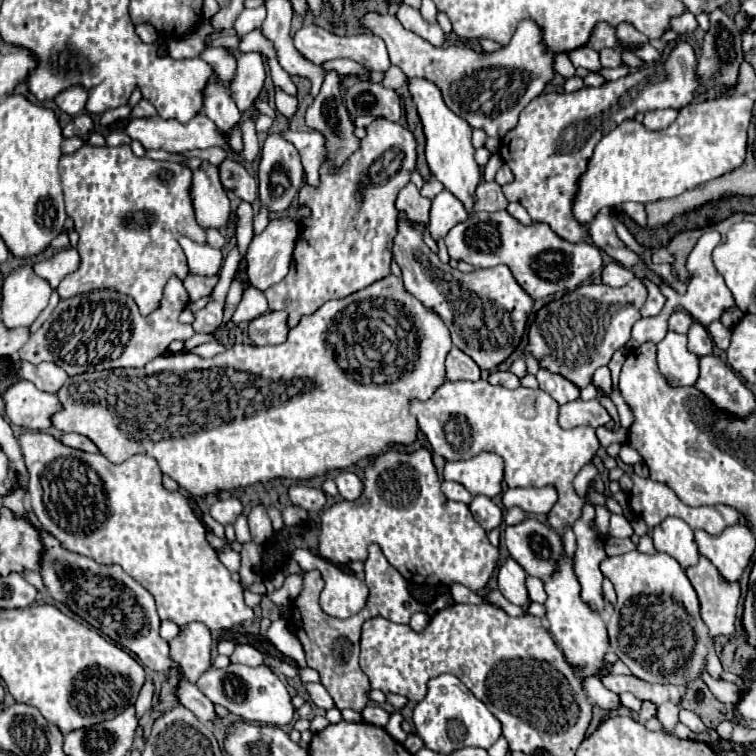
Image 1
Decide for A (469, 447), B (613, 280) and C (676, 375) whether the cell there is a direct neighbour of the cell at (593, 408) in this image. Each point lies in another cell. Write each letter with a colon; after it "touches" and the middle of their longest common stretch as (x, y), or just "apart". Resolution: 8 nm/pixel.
A: touches (572, 427)
B: apart
C: apart

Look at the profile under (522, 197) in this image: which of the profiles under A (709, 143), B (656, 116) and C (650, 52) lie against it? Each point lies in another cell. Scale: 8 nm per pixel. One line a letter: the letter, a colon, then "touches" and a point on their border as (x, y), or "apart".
A: touches (586, 167)
B: touches (661, 108)
C: touches (653, 63)

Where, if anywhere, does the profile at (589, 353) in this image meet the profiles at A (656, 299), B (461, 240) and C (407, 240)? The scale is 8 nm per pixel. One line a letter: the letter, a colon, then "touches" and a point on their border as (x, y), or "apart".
A: touches (646, 297)
B: touches (575, 288)
C: touches (527, 326)

